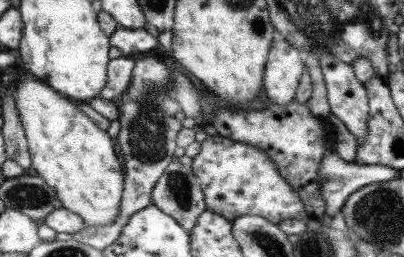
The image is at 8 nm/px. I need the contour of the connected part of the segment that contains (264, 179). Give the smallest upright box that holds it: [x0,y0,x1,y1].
[191,136,310,226]

